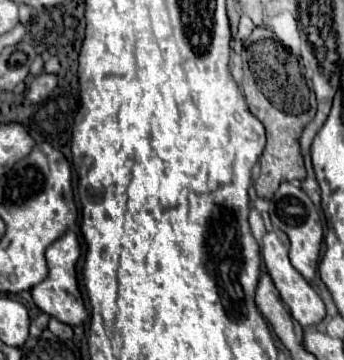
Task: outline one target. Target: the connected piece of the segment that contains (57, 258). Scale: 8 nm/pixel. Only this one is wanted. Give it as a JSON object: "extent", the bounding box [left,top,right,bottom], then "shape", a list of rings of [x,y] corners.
{"extent":[31,230,87,326],"shape":[[[73,230],[65,232],[57,242],[53,242],[47,248],[45,256],[47,256],[47,264],[49,264],[49,276],[31,290],[33,300],[41,308],[41,312],[45,312],[69,326],[77,326],[87,318],[87,308],[83,304],[83,296],[79,290],[79,282],[77,282],[77,270],[75,270],[77,260],[81,256],[81,246],[79,246],[77,234]]]}

